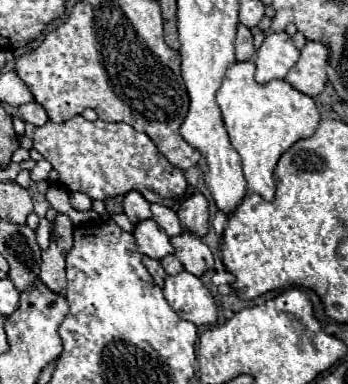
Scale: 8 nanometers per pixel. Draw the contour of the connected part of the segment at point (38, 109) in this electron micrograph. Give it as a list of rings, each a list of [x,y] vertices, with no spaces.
[[[31,101],[31,103],[25,103],[19,107],[19,117],[23,121],[29,121],[33,125],[45,125],[49,121],[45,109],[37,103],[37,101]]]

